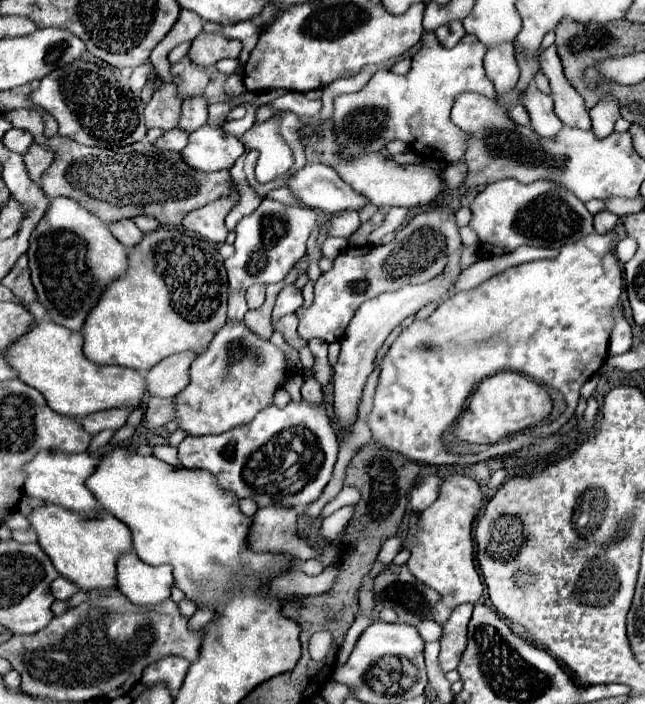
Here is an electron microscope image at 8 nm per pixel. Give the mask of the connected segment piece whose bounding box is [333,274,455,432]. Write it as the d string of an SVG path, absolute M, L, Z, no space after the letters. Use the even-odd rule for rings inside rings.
M441 274L441 276L437 276L437 278L433 278L433 280L425 282L425 284L409 284L405 288L399 288L397 292L385 292L385 294L375 296L373 300L363 302L359 306L359 310L355 312L351 324L345 330L345 336L341 340L339 360L333 366L333 370L335 370L335 374L333 374L333 388L335 388L335 428L339 432L347 430L355 422L355 418L357 418L357 408L359 408L363 386L367 382L367 376L373 372L375 354L381 348L381 344L385 342L385 338L407 316L411 316L417 310L421 310L427 302L437 300L439 296L445 296L447 290L451 288L449 284L453 284L453 280L455 280L455 276Z

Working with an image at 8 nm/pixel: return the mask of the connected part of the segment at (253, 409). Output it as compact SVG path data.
M227 322L215 334L207 352L193 360L189 368L189 384L173 400L175 422L179 424L181 430L193 436L221 434L241 424L247 424L255 418L259 410L273 404L273 394L287 382L289 376L291 376L291 368L287 364L287 358L275 344L271 344L269 340L261 340L255 332L249 332L249 328L245 328L245 322Z

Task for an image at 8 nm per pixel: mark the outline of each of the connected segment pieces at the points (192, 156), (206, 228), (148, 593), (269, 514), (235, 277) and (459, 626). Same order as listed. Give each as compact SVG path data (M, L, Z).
M207 124L191 132L189 144L181 150L185 164L199 172L229 170L241 154L243 144L235 136L225 134L223 128L211 128Z
M233 186L233 192L229 196L223 196L215 200L213 204L207 204L203 208L191 210L183 218L183 226L187 230L193 230L195 234L223 244L227 238L227 228L225 228L225 216L227 212L239 202L239 190Z
M135 552L123 554L117 564L119 590L133 602L143 606L161 604L171 596L173 574L169 564L149 566L137 558Z
M259 508L253 516L249 542L253 550L289 554L295 559L316 559L320 555L298 537L297 510L293 508Z
M263 200L259 208L245 216L235 228L235 254L225 260L231 290L249 288L253 284L281 282L289 270L305 256L305 244L319 220L319 214L311 208L285 206L277 200Z
M461 604L453 610L449 622L443 626L443 636L439 640L441 654L439 664L443 672L455 670L467 646L467 624L471 620L473 604Z

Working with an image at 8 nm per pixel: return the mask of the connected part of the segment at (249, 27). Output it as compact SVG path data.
M245 21L230 26L229 34L246 44L246 47L242 47L239 57L239 60L245 64L249 59L251 50L253 50L258 42L260 29L250 21Z

